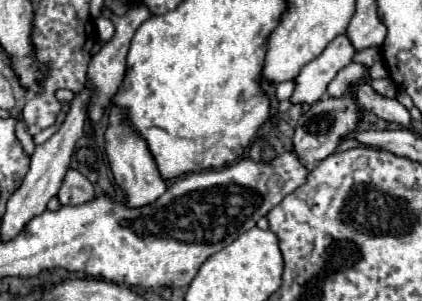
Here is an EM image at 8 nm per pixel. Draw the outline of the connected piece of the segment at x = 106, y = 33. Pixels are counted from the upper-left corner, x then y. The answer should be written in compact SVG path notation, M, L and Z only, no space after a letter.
M105 16L97 18L97 20L95 20L95 26L97 26L97 32L99 32L99 38L101 38L101 42L107 42L107 40L111 40L111 36L113 36L115 28L113 28L113 24L111 24L111 20L109 20L109 18L105 18Z

